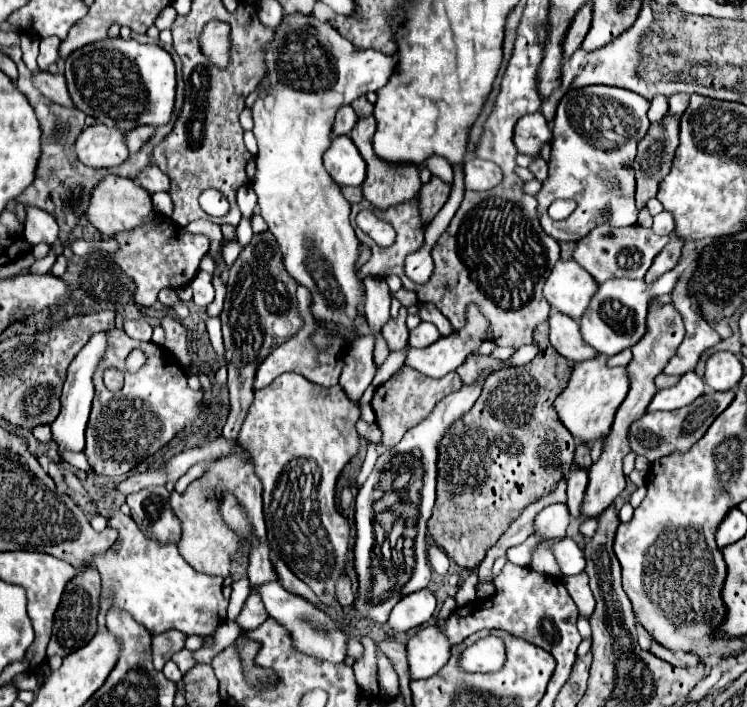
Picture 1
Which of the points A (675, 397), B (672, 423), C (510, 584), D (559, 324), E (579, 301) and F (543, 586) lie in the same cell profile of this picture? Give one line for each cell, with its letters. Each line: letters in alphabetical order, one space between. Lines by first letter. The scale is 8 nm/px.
A
B
C F
D
E

